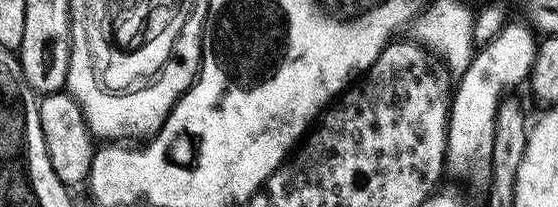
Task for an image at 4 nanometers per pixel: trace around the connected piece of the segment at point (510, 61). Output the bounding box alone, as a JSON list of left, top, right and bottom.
[448,22,539,145]

